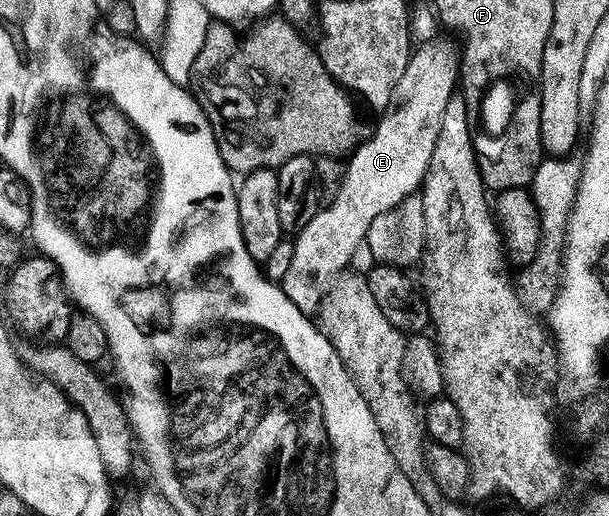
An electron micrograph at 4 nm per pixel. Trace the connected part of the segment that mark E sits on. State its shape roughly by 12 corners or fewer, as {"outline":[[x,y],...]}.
{"outline":[[457,45],[406,64],[282,287],[306,314],[374,218],[422,185],[458,86]]}

